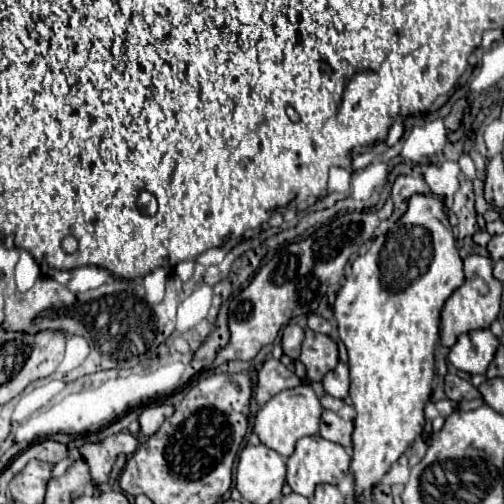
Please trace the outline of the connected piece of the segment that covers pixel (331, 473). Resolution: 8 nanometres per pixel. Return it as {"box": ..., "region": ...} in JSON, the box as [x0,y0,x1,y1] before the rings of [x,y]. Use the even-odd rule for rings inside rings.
{"box":[287,434,351,498],"region":[[[319,434],[301,438],[295,446],[295,452],[287,458],[287,484],[293,492],[311,498],[317,484],[339,484],[349,474],[349,462],[351,458],[341,444],[329,442]]]}

